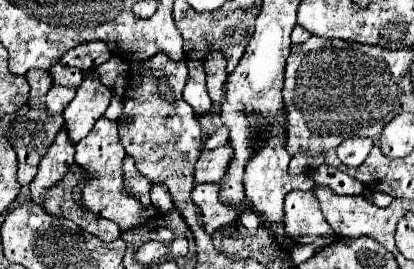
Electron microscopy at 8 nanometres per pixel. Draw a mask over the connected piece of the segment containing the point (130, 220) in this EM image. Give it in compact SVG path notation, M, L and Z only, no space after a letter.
M98 118L94 128L90 130L90 134L80 144L76 144L76 162L86 172L96 174L96 178L88 180L88 184L84 186L84 190L80 194L84 208L98 218L106 218L106 220L116 222L122 232L126 232L126 230L154 218L154 214L158 214L158 210L154 206L144 208L134 196L130 196L124 190L124 178L122 178L124 156L126 156L126 152L122 148L120 136L118 136L118 126L116 126L116 122L112 122L108 118Z

